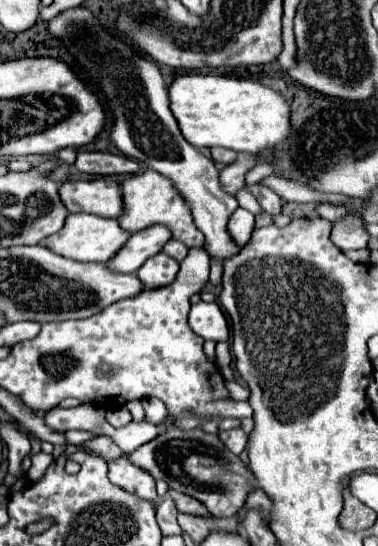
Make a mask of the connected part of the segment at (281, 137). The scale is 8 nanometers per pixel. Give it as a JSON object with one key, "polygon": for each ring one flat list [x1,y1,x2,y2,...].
{"polygon":[[191,73,169,83,167,95,179,131,193,147,225,147,239,155,255,155,260,162,263,149,271,149,275,143,285,141,291,131,289,107,281,93,251,79]]}

